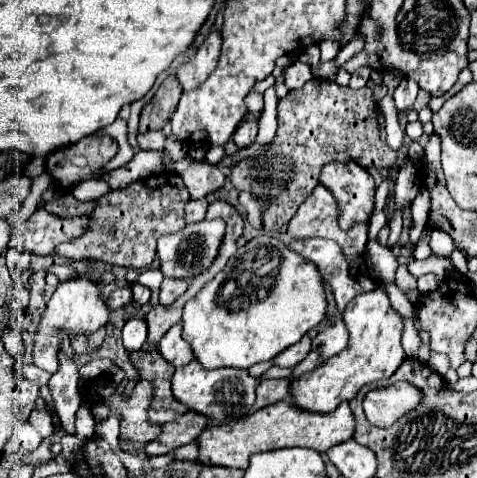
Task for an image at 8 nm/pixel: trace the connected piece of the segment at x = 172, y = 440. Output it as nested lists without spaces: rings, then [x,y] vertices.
[[[186,412],[180,418],[176,418],[174,422],[166,422],[160,428],[160,434],[156,440],[150,440],[146,446],[146,452],[150,456],[154,454],[166,454],[178,446],[184,446],[188,442],[192,442],[206,426],[208,418],[204,414],[198,412]]]

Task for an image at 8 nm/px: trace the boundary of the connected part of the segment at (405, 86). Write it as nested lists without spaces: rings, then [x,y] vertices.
[[[404,78],[404,80],[400,82],[400,86],[394,90],[394,104],[396,104],[396,108],[398,108],[400,112],[402,112],[402,110],[408,110],[408,108],[412,106],[412,102],[416,100],[418,90],[420,90],[420,88],[418,88],[416,82]]]

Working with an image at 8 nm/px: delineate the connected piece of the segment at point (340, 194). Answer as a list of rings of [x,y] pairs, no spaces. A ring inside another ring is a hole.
[[[356,160],[328,162],[320,172],[320,182],[330,186],[340,204],[340,226],[362,222],[374,208],[374,178]]]

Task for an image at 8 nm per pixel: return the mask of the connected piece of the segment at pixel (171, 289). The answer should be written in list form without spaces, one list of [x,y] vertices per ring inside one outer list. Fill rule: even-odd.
[[[164,278],[160,284],[160,304],[170,306],[180,294],[184,294],[184,290],[188,288],[188,280],[180,280],[180,278]]]

